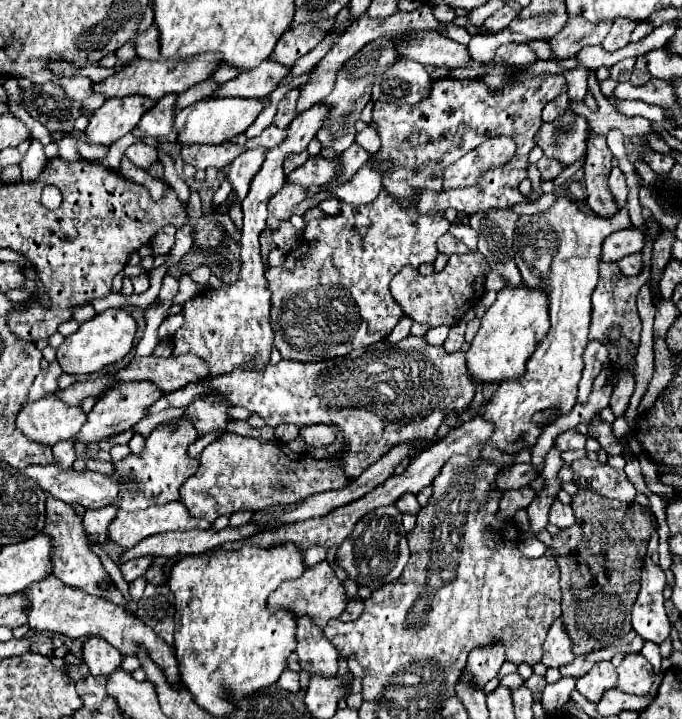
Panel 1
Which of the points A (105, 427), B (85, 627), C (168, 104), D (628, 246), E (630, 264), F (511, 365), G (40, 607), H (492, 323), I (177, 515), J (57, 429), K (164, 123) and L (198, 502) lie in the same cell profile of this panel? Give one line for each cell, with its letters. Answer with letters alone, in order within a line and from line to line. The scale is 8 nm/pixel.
A
B G
C K
D
E
F H
I
J
L

